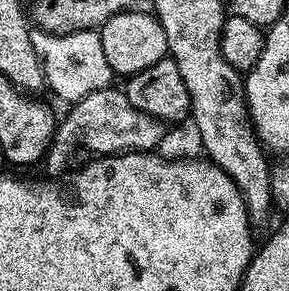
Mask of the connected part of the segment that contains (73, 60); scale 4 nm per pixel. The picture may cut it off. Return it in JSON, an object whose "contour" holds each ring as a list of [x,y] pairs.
{"contour":[[[83,30],[73,34],[36,32],[32,35],[32,43],[34,52],[38,52],[40,57],[40,67],[44,69],[44,81],[49,91],[52,89],[54,93],[71,99],[73,96],[107,90],[113,85],[114,75],[102,52],[99,30]]]}

